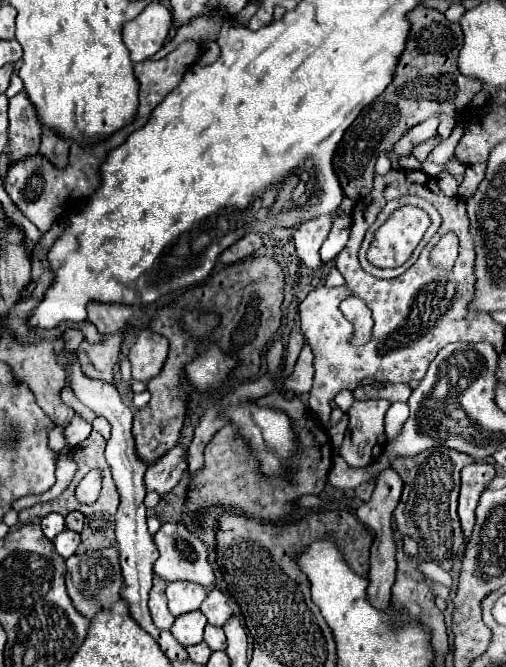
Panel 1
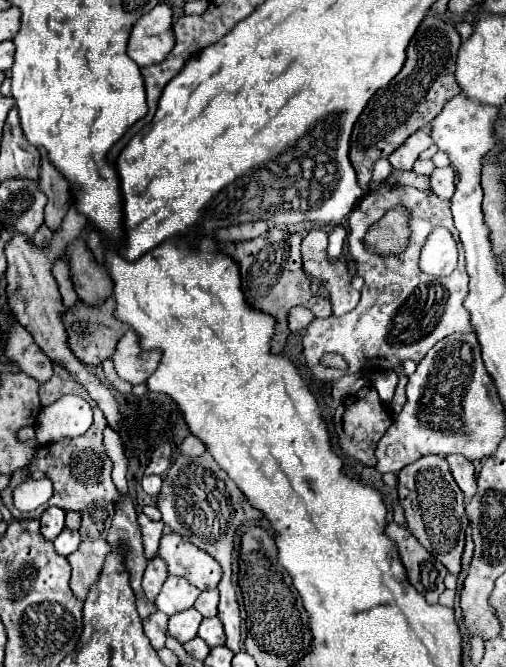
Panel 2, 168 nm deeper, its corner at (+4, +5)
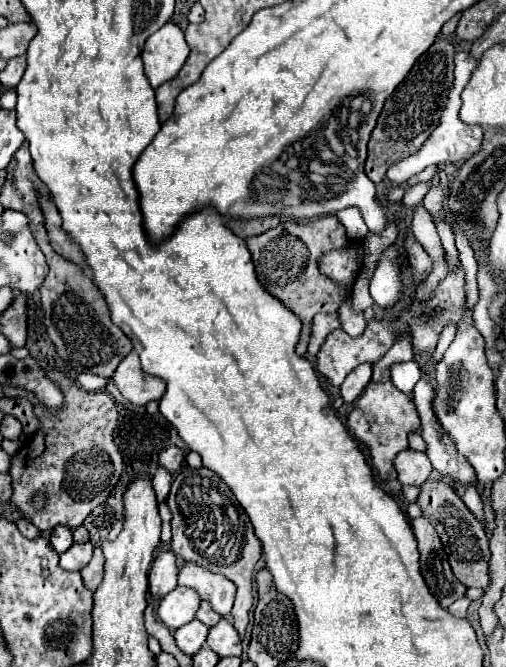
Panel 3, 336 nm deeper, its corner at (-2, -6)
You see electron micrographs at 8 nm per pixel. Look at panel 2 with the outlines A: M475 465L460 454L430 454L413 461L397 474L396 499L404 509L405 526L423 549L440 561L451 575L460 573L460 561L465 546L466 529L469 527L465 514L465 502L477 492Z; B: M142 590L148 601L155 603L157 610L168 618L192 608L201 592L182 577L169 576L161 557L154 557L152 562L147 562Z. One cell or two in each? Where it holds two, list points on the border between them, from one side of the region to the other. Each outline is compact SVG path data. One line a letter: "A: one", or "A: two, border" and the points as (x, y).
A: two, border (446, 456), (449, 471), (466, 500)
B: two, border (169, 576), (161, 585), (161, 589), (155, 597), (155, 602)

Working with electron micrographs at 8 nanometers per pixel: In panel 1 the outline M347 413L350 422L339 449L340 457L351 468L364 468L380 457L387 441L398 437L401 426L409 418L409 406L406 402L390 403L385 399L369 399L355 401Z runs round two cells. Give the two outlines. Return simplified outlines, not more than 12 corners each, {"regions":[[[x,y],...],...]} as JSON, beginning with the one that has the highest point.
{"regions":[[[385,399],[355,401],[339,453],[351,468],[380,457]],[[406,402],[390,404],[385,414],[387,441],[400,434],[409,418]]]}

